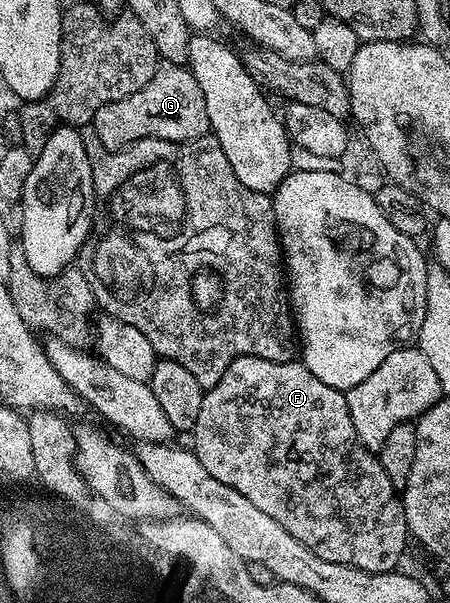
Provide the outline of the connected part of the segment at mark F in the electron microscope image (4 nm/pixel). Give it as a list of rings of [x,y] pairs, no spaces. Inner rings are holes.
[[[255,355],[236,357],[236,361],[232,361],[232,365],[224,369],[224,377],[216,381],[211,391],[203,394],[200,417],[196,417],[192,438],[195,457],[200,465],[204,465],[204,469],[208,469],[208,473],[212,473],[212,477],[216,477],[216,481],[224,481],[224,485],[236,489],[236,493],[244,493],[244,497],[248,497],[248,501],[252,501],[256,509],[261,509],[263,513],[268,513],[268,517],[272,517],[272,521],[284,525],[284,529],[288,529],[288,533],[292,533],[296,541],[308,545],[308,549],[312,549],[316,557],[324,557],[324,561],[336,561],[336,565],[364,569],[368,573],[388,573],[399,566],[398,562],[406,551],[406,539],[408,540],[402,500],[396,494],[392,481],[388,481],[388,473],[384,473],[377,454],[369,451],[356,437],[356,425],[352,425],[352,413],[348,413],[346,392],[332,389],[332,385],[324,385],[324,381],[320,381],[320,377],[316,377],[316,373],[312,373],[305,363],[277,363]]]

